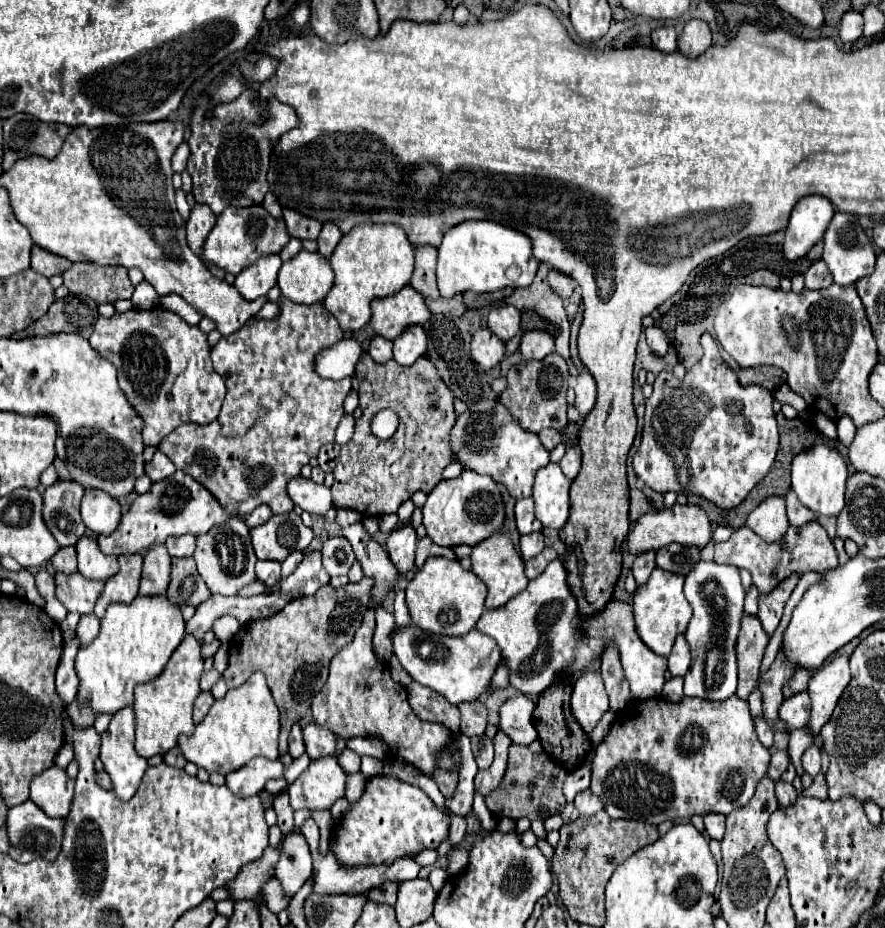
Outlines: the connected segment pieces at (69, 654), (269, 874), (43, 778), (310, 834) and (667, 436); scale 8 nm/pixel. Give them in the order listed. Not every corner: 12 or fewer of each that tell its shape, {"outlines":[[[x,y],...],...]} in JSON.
{"outlines":[[[78,643],[64,645],[56,671],[56,693],[68,707],[76,699]],[[268,847],[228,883],[232,899],[258,901],[280,851]],[[50,767],[30,783],[30,799],[48,817],[68,817],[74,779]],[[318,825],[300,833],[314,857],[316,893],[368,893],[386,881],[418,879],[408,859],[392,865],[344,867],[332,853],[318,853]],[[712,335],[646,399],[636,475],[732,509],[778,451],[772,393]]]}

